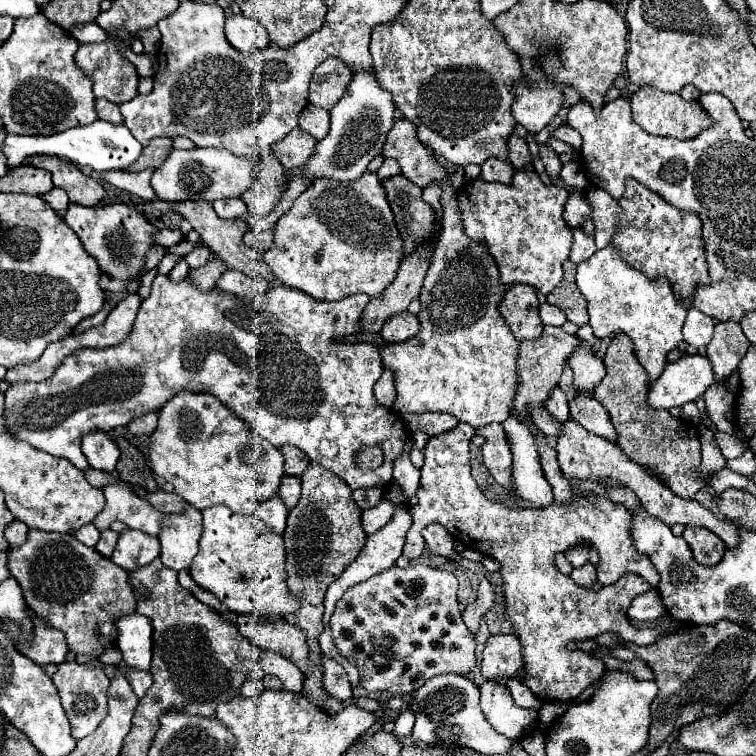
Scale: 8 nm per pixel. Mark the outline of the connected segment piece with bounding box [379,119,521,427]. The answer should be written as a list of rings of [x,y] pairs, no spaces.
[[[407,119],[395,121],[383,155],[395,159],[401,173],[421,189],[439,181],[443,191],[443,231],[419,295],[421,331],[409,341],[379,349],[383,367],[395,373],[397,401],[393,411],[401,415],[441,411],[473,427],[503,423],[513,415],[513,399],[519,387],[515,361],[521,345],[499,313],[499,303],[509,285],[501,283],[497,263],[493,263],[487,245],[465,235],[455,189],[447,183],[447,169],[417,139],[413,123]]]

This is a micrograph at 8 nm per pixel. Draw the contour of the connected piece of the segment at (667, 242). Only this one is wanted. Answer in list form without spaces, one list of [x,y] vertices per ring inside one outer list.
[[[625,179],[625,193],[617,203],[621,209],[621,217],[611,245],[617,247],[619,257],[649,279],[665,277],[671,283],[677,299],[685,307],[691,307],[697,287],[711,283],[701,235],[703,223],[699,215],[673,207],[671,203],[661,199],[661,195],[649,191],[635,179]]]

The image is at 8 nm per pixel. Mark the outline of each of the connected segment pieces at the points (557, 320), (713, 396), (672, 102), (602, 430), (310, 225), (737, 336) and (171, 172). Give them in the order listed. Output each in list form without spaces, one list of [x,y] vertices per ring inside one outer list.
[[[543,303],[539,307],[539,315],[543,319],[543,325],[553,325],[553,327],[561,327],[567,319],[563,315],[563,311],[555,305],[549,305],[549,303]]]
[[[712,385],[703,394],[706,408],[716,430],[734,433],[735,425],[724,414],[734,408],[736,398],[721,385]]]
[[[641,87],[637,93],[633,93],[631,109],[633,109],[635,123],[651,135],[693,139],[711,125],[711,119],[705,115],[705,111],[701,109],[701,105],[697,101],[685,101],[685,99],[681,99],[679,93],[663,93],[653,87]]]
[[[575,393],[575,397],[569,401],[571,407],[571,419],[589,429],[595,435],[601,435],[609,441],[617,439],[617,433],[613,429],[613,423],[609,419],[609,413],[605,407],[593,397],[593,393]]]
[[[365,171],[357,181],[315,179],[293,203],[293,207],[275,225],[275,243],[263,255],[273,275],[287,287],[305,291],[307,295],[323,301],[341,301],[355,293],[367,293],[377,297],[389,287],[397,275],[401,263],[401,237],[393,221],[391,207],[385,197],[381,179]]]
[[[737,321],[717,323],[713,339],[707,345],[707,357],[713,363],[717,379],[727,379],[731,373],[735,373],[747,349],[749,339],[745,339],[745,333],[741,331],[741,325]]]
[[[223,147],[215,149],[187,149],[187,151],[171,151],[161,169],[155,169],[151,177],[151,187],[157,199],[165,203],[177,201],[215,201],[215,199],[231,199],[241,197],[253,183],[255,159],[235,157]]]

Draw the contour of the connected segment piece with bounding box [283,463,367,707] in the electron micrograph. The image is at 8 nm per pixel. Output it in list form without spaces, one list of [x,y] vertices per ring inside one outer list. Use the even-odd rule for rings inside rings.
[[[311,463],[301,475],[301,499],[297,507],[289,511],[283,539],[287,549],[287,585],[301,603],[299,611],[293,615],[293,623],[307,633],[309,659],[313,663],[313,675],[305,679],[303,695],[317,707],[325,707],[323,703],[327,693],[323,689],[321,649],[317,643],[323,627],[323,597],[327,587],[345,571],[349,563],[357,559],[367,539],[365,531],[361,529],[361,509],[353,501],[349,485],[339,475]]]

